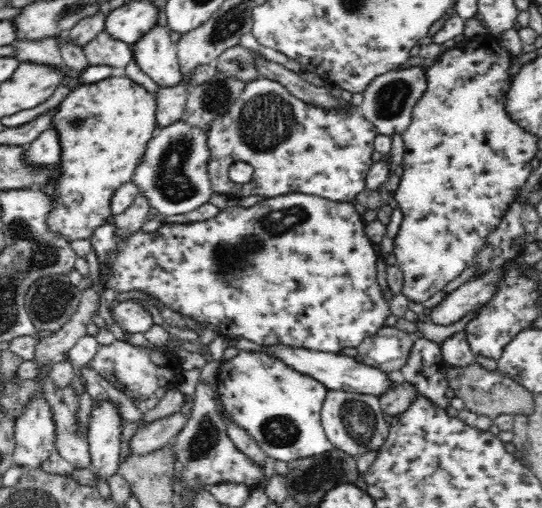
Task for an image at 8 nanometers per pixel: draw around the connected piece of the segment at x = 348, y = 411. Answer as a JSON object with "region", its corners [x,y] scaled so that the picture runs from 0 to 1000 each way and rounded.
{"region":[[[605,768],[603,783],[596,791],[592,821],[598,848],[616,882],[629,886],[651,906],[659,906],[681,890],[697,892],[720,850],[720,841],[710,831],[701,787],[685,776]]]}

